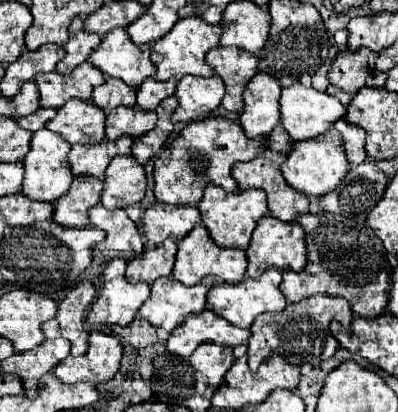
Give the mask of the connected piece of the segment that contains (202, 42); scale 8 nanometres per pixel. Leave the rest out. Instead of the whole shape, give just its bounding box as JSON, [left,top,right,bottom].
[151,17,221,81]

